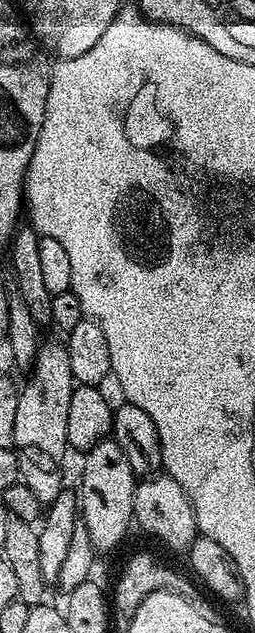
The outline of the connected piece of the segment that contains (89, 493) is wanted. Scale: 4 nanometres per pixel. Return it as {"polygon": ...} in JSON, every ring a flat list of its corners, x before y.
{"polygon":[[113,440,98,442,85,451,82,462,82,490,80,489,80,522,88,528,95,551,114,550,126,538,134,522,134,488,136,475,124,448]]}

